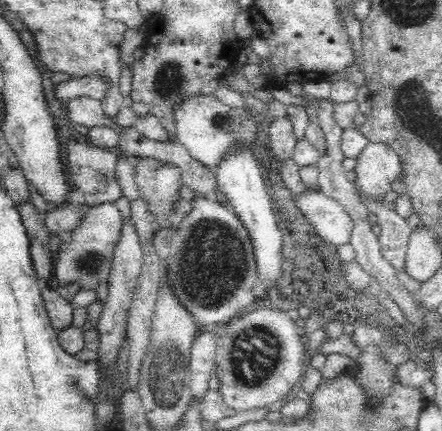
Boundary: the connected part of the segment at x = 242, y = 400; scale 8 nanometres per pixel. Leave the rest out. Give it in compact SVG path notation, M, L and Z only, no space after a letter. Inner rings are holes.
M267 306L245 311L241 316L233 317L222 327L222 334L216 342L215 376L218 378L218 391L223 397L223 403L235 412L245 412L265 408L277 400L291 395L293 388L298 384L299 376L304 371L303 344L299 328L288 315L288 311Z

